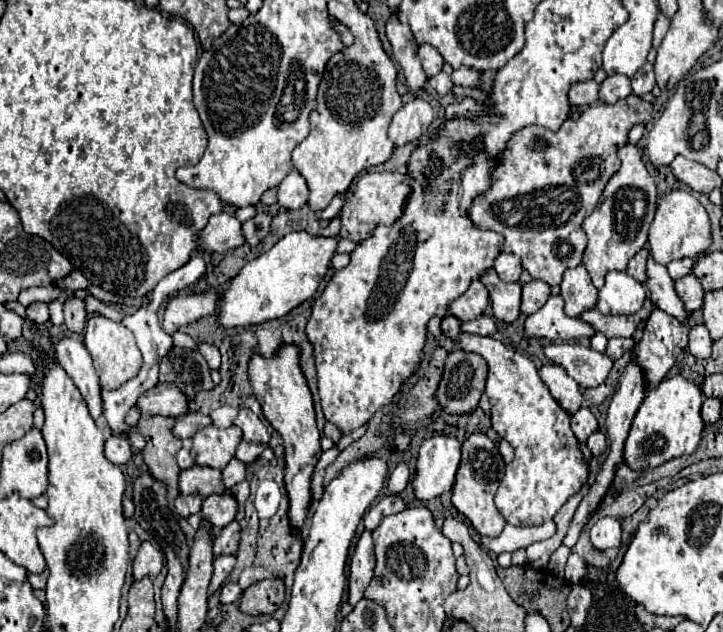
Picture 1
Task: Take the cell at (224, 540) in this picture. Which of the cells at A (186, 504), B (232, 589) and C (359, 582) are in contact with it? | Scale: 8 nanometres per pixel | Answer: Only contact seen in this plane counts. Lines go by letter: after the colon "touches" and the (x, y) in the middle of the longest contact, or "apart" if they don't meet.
A: apart
B: apart
C: apart

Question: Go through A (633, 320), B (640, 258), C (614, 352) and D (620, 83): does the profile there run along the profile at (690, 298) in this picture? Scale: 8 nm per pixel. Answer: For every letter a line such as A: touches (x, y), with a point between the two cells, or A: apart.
A: apart
B: apart
C: apart
D: apart

